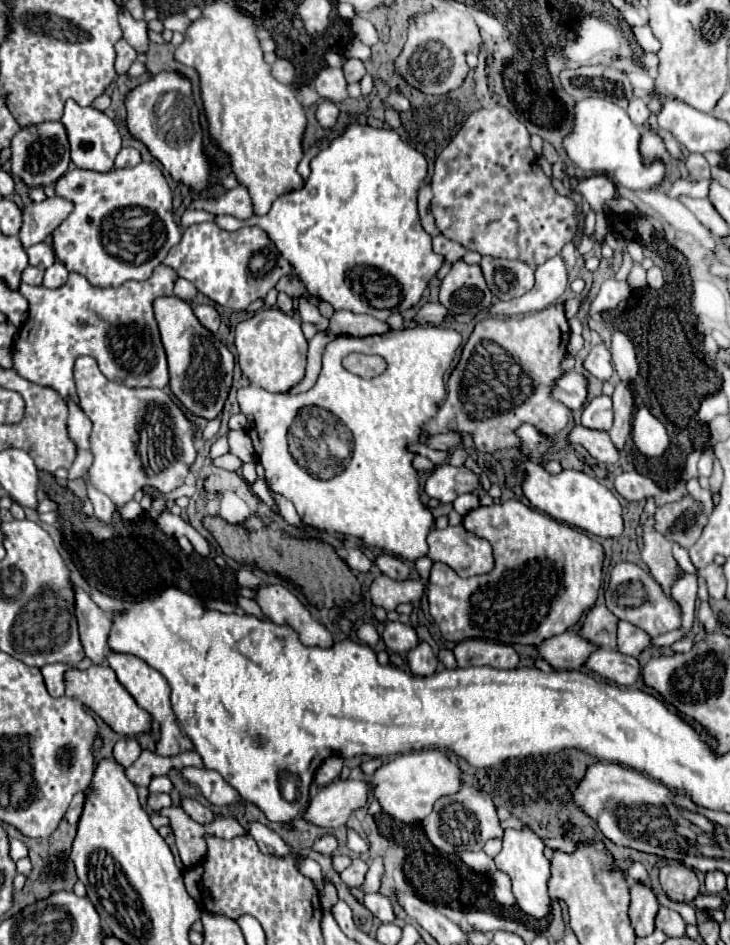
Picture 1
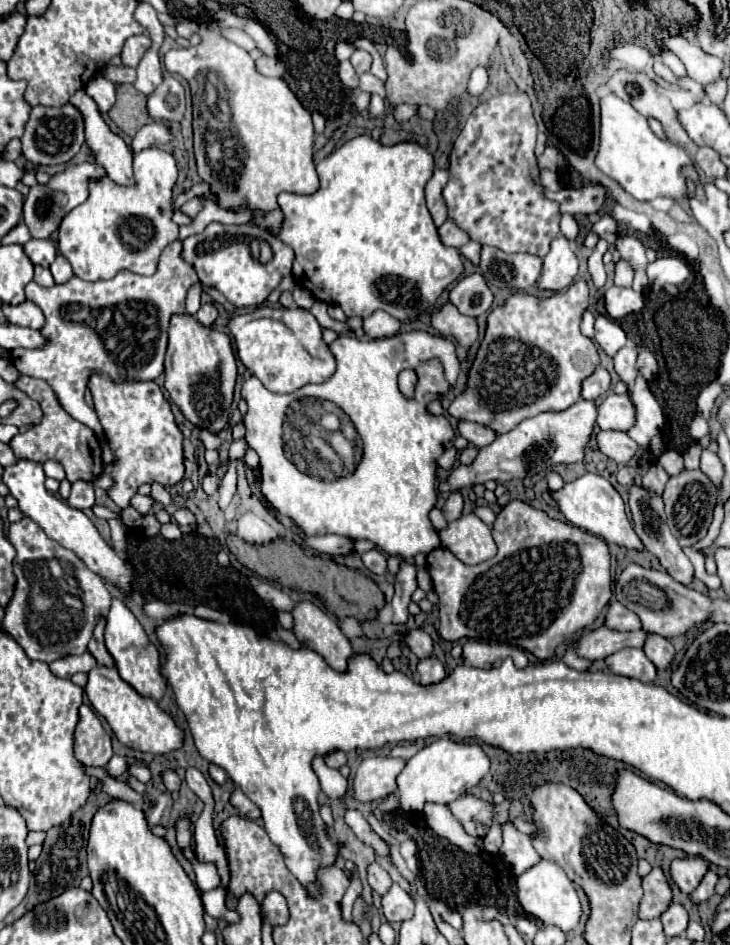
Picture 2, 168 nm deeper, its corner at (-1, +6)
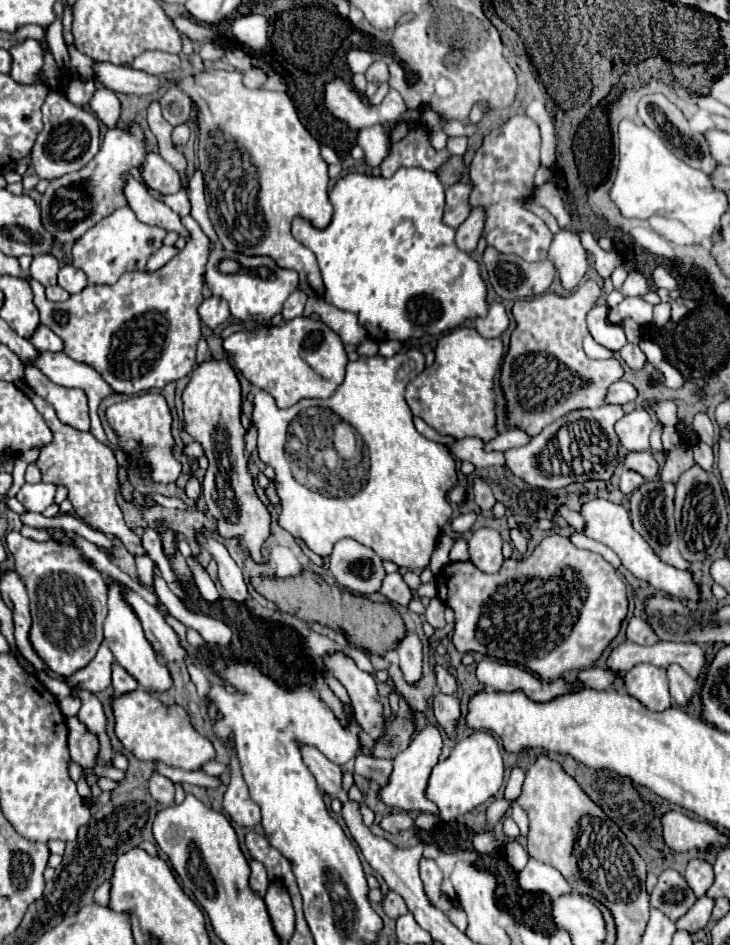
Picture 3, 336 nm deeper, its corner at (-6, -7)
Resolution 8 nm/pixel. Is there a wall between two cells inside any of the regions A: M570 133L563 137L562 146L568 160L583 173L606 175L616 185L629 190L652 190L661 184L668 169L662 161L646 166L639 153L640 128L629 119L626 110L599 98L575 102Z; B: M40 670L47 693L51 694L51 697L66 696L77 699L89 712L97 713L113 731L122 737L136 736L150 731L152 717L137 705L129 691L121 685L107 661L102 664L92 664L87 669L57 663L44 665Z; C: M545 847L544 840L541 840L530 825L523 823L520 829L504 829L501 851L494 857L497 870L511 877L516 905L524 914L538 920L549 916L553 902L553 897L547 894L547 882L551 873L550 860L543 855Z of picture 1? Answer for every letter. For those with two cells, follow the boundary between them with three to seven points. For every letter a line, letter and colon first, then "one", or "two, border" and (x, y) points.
A: one
B: two, border (70, 666), (63, 673), (64, 695)
C: one

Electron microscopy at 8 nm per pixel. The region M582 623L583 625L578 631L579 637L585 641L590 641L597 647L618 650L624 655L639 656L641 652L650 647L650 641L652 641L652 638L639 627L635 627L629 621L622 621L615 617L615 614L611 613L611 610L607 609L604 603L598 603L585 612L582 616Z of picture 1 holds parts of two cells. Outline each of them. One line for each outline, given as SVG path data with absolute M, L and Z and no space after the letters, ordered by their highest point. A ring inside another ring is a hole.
M596 604L582 616L582 623L578 635L585 639L585 641L590 641L593 645L597 647L603 647L605 649L616 650L617 648L617 632L618 622L620 620L615 617L614 613L611 613L610 609L607 609L605 604Z
M629 621L618 622L617 632L617 648L624 655L639 656L641 652L650 647L650 641L652 638L639 629L635 627Z

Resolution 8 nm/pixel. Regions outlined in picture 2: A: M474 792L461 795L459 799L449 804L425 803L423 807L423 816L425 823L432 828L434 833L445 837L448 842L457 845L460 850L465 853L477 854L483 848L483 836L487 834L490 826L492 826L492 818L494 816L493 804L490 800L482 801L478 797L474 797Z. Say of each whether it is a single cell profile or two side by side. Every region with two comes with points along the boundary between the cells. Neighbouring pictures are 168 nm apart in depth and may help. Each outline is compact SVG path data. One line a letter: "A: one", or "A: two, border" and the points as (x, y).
A: two, border (449, 804), (448, 809), (460, 821), (463, 828), (468, 833), (481, 837)

